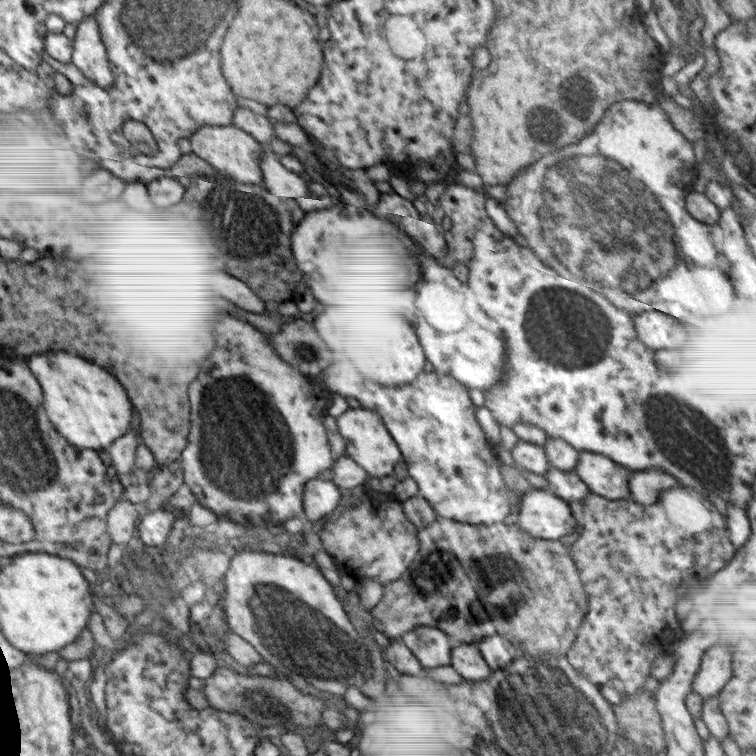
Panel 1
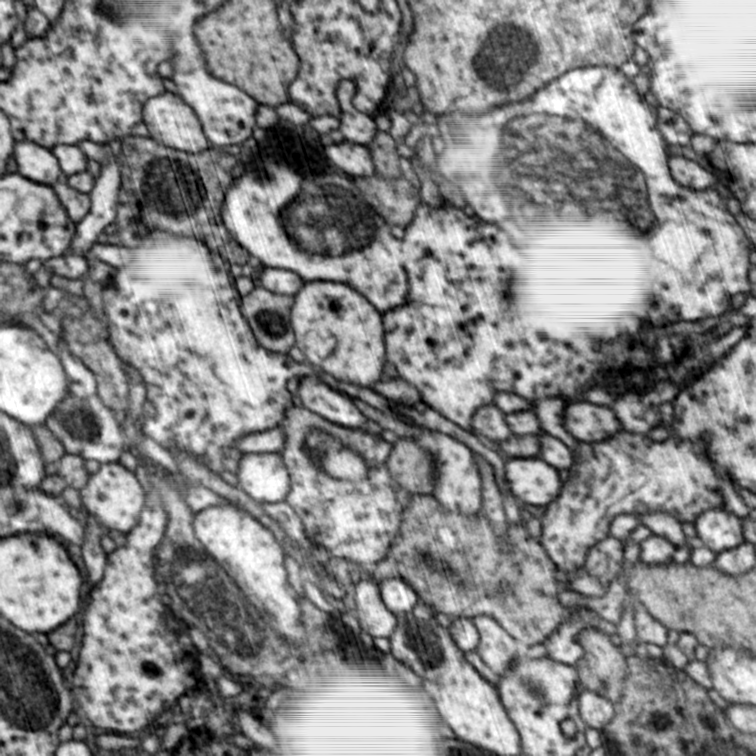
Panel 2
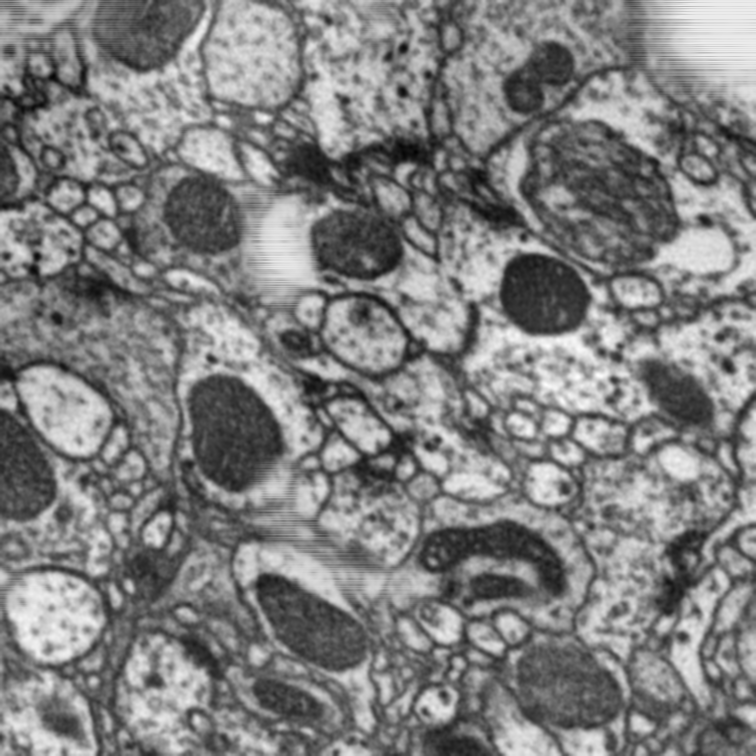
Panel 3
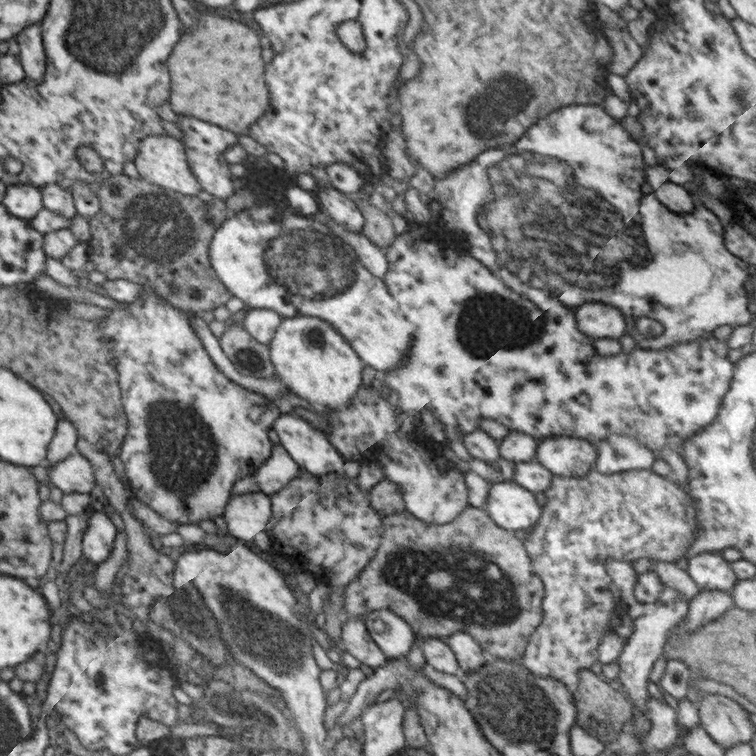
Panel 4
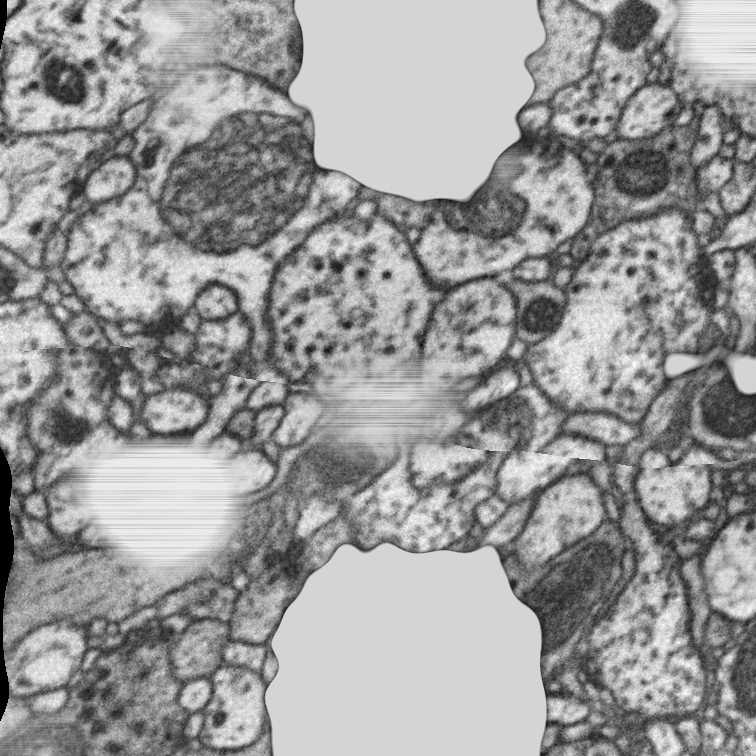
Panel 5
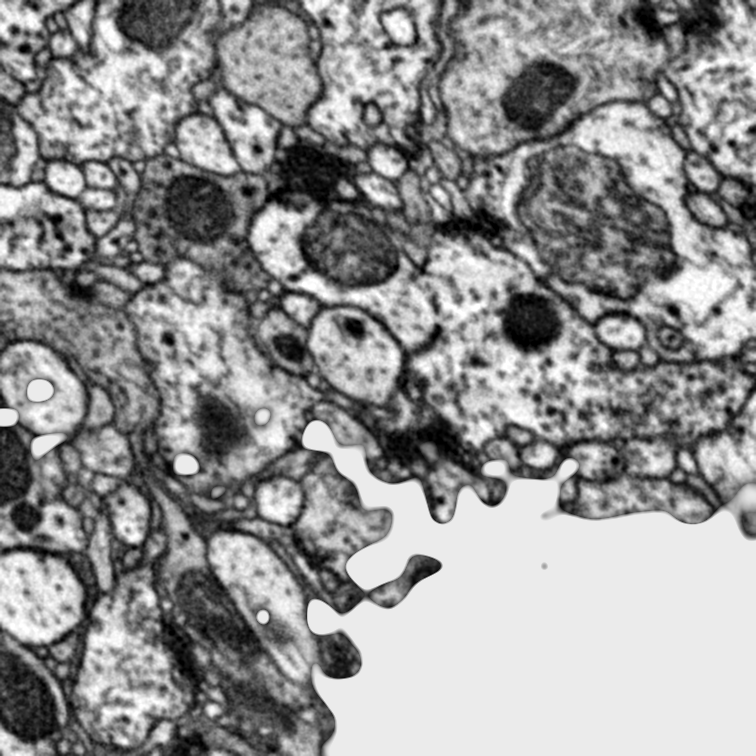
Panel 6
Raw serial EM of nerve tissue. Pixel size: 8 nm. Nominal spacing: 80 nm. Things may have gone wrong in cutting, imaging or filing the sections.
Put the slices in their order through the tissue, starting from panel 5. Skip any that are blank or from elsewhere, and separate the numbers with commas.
5, 2, 6, 4, 3, 1

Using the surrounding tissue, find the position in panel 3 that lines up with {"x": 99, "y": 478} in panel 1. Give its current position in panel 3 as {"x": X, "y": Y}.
{"x": 94, "y": 488}

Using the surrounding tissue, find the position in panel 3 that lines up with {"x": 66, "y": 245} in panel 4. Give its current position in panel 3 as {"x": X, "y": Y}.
{"x": 110, "y": 236}

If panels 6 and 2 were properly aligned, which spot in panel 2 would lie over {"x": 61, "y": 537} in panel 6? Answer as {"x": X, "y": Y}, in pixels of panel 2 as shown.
{"x": 53, "y": 524}

